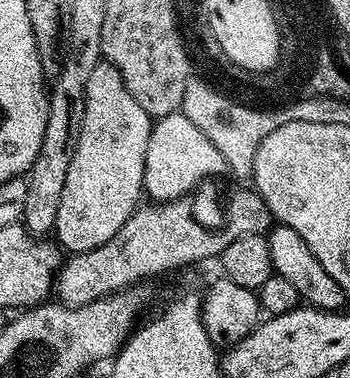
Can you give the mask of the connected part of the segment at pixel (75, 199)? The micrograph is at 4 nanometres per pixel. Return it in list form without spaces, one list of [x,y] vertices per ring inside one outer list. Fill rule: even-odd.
[[[102,61],[91,69],[79,145],[75,145],[75,157],[71,157],[71,169],[67,169],[67,182],[55,217],[55,239],[66,252],[99,249],[133,216],[145,190],[145,158],[153,124],[147,109],[131,97],[113,63]]]

